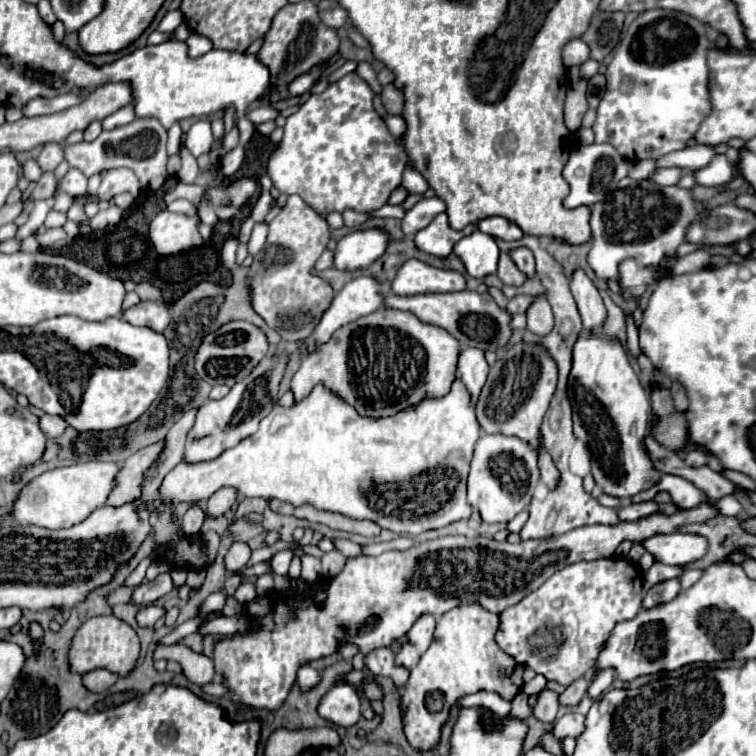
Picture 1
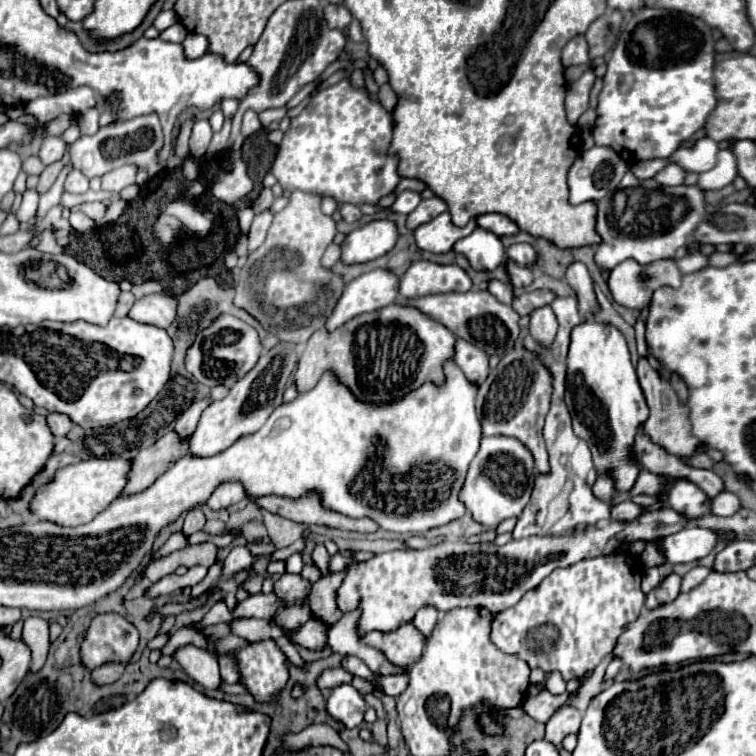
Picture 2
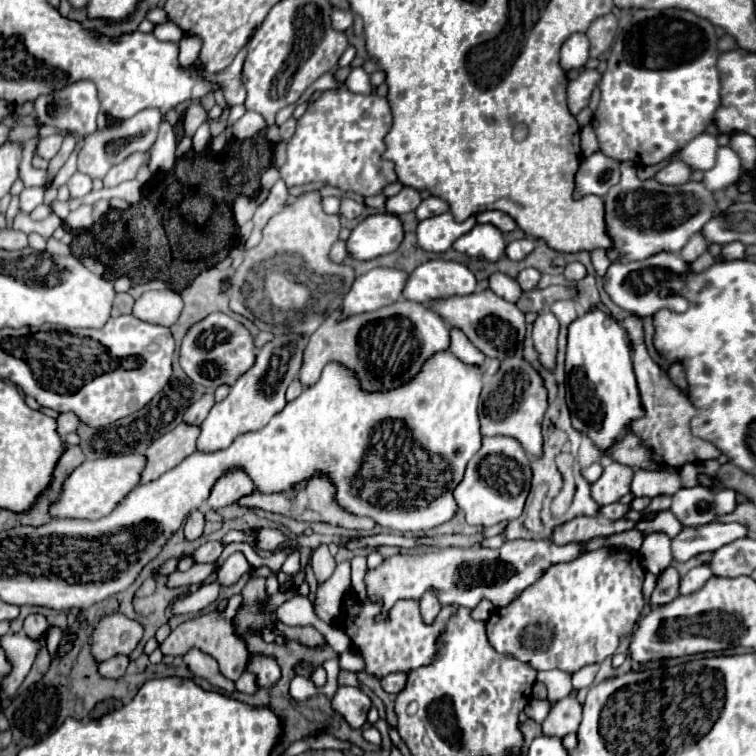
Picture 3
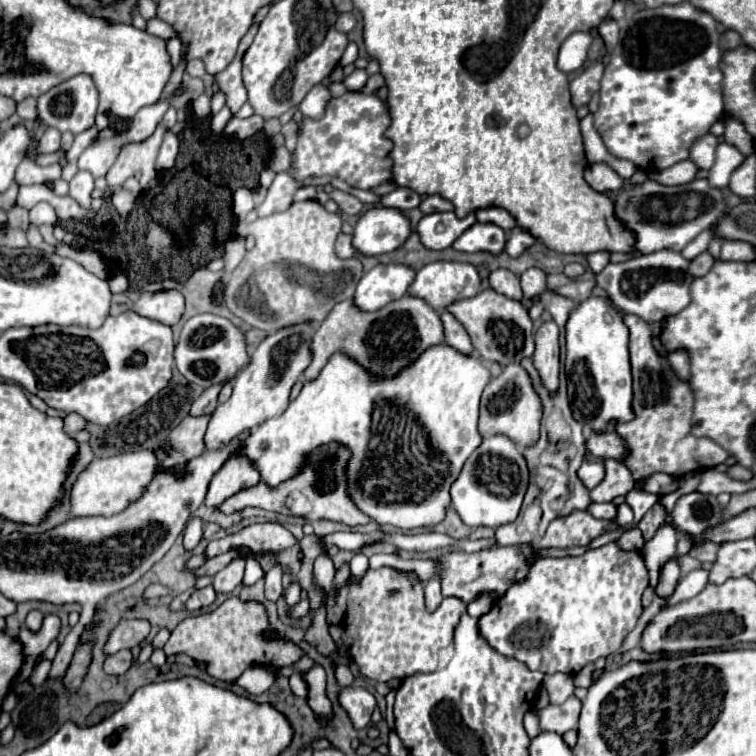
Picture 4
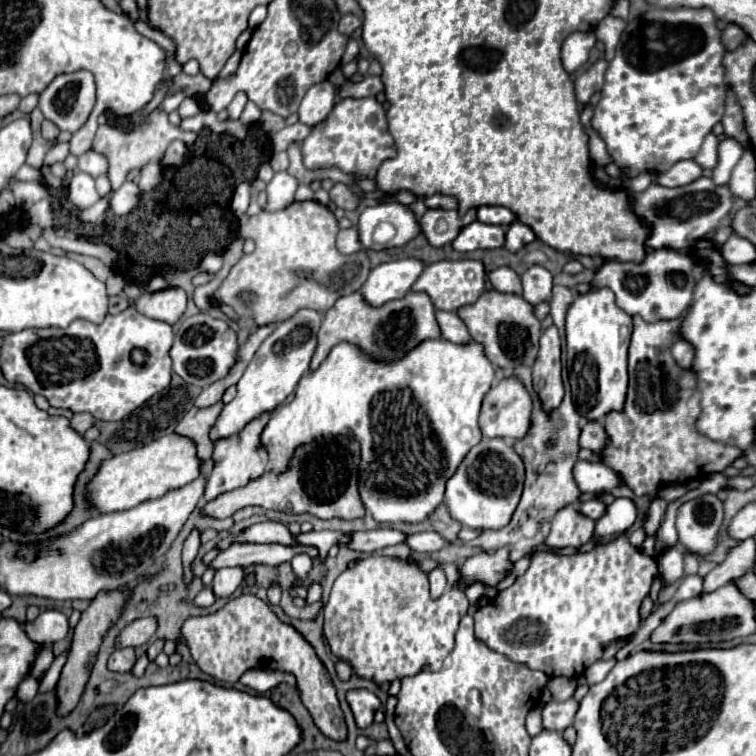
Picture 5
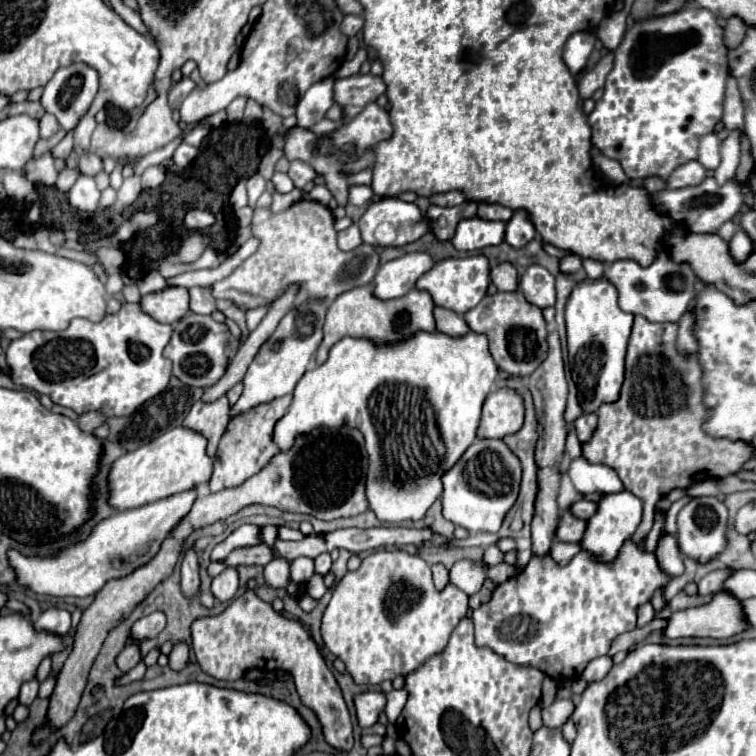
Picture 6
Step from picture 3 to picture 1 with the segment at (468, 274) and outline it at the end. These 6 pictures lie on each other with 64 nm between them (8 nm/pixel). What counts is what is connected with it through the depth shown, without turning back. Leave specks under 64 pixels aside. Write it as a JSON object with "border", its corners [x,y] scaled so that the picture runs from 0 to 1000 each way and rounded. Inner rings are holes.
{"border":[[[537,344],[519,373],[519,386],[526,392],[548,392],[566,386],[608,386],[614,381],[616,368],[608,360],[574,354],[556,344]]]}

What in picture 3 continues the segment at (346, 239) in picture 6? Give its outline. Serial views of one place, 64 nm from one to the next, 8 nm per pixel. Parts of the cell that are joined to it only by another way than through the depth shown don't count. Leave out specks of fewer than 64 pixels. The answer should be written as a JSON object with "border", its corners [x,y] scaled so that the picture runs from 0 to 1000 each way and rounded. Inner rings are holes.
{"border":[[[444,317],[444,323],[437,331],[437,341],[442,347],[455,347],[460,341],[460,328],[458,328],[458,317]]]}

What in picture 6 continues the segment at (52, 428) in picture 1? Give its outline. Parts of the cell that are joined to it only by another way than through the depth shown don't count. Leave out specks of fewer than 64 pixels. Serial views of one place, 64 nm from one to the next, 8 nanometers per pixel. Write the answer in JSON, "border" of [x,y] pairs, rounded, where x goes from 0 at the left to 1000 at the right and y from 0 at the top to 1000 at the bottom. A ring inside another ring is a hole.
{"border":[[[114,545],[103,553],[103,563],[111,571],[124,571],[130,563],[135,563],[140,558],[140,550],[135,545]]]}

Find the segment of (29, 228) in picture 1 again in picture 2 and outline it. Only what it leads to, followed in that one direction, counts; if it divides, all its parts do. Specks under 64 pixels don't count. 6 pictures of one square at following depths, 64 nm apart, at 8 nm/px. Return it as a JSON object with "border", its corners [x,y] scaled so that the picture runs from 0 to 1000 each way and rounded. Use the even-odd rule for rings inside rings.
{"border":[[[90,214],[85,222],[82,222],[82,228],[79,228],[79,233],[74,235],[74,241],[71,241],[71,246],[63,251],[63,254],[58,254],[56,259],[53,259],[53,272],[50,272],[50,280],[48,280],[48,286],[40,291],[40,294],[48,294],[48,291],[53,291],[53,288],[58,288],[58,283],[69,275],[69,272],[74,272],[77,267],[79,267],[79,257],[82,257],[82,246],[85,246],[85,238],[87,238],[87,233],[90,233],[90,228],[95,225],[95,217]]]}

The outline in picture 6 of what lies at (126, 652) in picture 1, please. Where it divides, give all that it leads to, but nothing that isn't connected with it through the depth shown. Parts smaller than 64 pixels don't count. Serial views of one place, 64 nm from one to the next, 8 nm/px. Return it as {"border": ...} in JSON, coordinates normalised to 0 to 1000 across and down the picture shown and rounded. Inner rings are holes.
{"border":[[[206,807],[196,815],[188,815],[177,828],[175,828],[175,841],[180,847],[196,847],[196,844],[206,844],[220,828],[220,812]]]}

